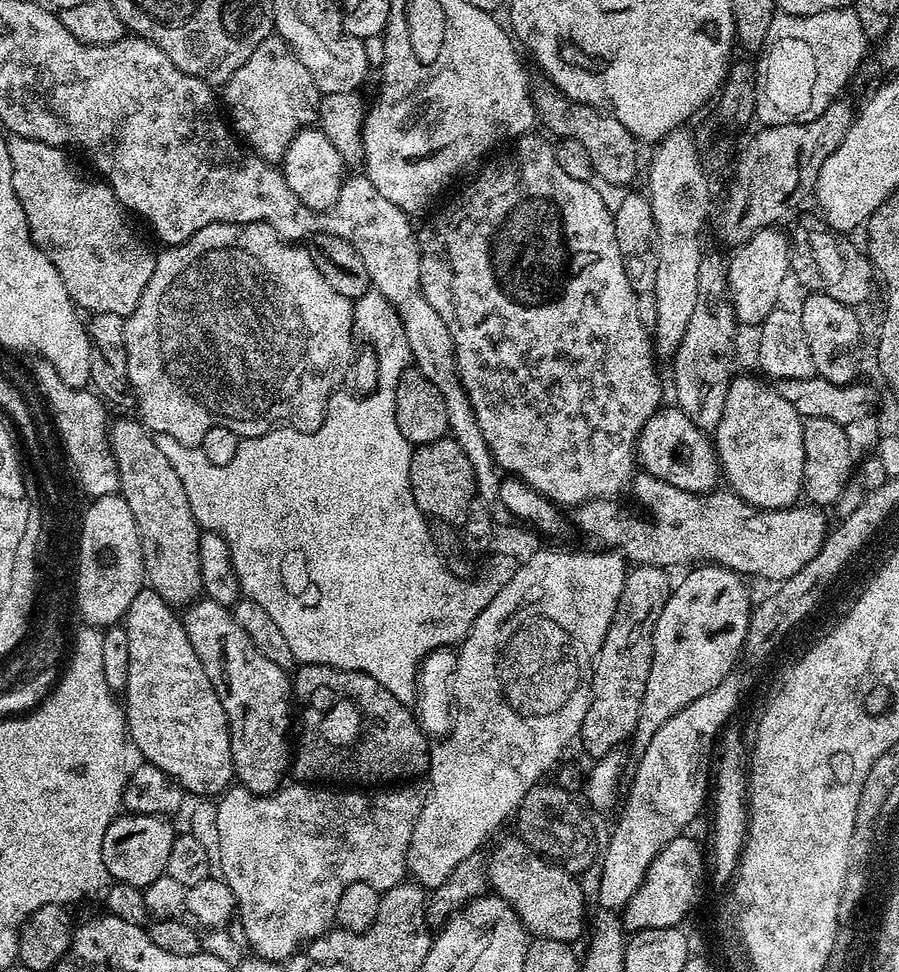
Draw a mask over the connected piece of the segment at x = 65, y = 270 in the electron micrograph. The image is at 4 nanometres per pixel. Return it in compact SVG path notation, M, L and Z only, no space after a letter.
M9 135L7 141L10 170L14 170L14 194L22 202L22 214L26 214L32 241L54 262L54 270L58 270L73 304L88 314L101 312L126 318L138 306L138 298L142 298L142 290L146 290L146 282L154 274L156 256L128 221L129 213L118 202L112 187L95 175L79 172L65 149L14 135Z

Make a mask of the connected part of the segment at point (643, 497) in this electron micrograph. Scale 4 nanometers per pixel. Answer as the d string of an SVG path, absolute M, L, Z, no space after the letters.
M647 474L637 475L630 490L640 499L641 506L648 511L647 519L656 528L660 556L675 560L678 566L715 562L748 578L761 576L781 582L798 573L818 554L830 531L825 509L820 506L755 508L731 490L687 492Z

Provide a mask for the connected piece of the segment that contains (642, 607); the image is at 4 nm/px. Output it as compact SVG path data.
M637 564L629 571L624 583L616 613L610 622L610 630L606 630L600 655L596 657L592 669L592 697L586 710L586 718L580 727L579 739L584 740L584 748L594 756L592 758L601 758L617 751L621 747L620 743L623 740L625 743L636 728L638 714L642 710L642 694L646 694L646 678L650 678L654 626L658 626L658 614L662 614L662 606L666 606L674 587L674 580L671 580L668 574L670 572L667 567Z

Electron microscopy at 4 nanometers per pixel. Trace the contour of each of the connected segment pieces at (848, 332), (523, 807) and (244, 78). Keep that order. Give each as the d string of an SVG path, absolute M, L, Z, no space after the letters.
M821 292L805 295L804 305L798 308L802 330L814 358L816 375L835 384L851 384L860 372L860 320L855 307L838 302Z
M541 782L531 788L516 809L514 821L520 827L519 839L559 868L565 868L573 874L582 874L587 868L593 867L595 860L592 859L598 856L596 840L592 837L592 824L572 798L573 793L569 789L556 782L548 783Z
M275 34L234 70L222 88L222 100L235 135L255 155L269 162L283 161L290 142L300 130L317 123L321 95L314 78L310 78L310 70L302 66L290 45Z

